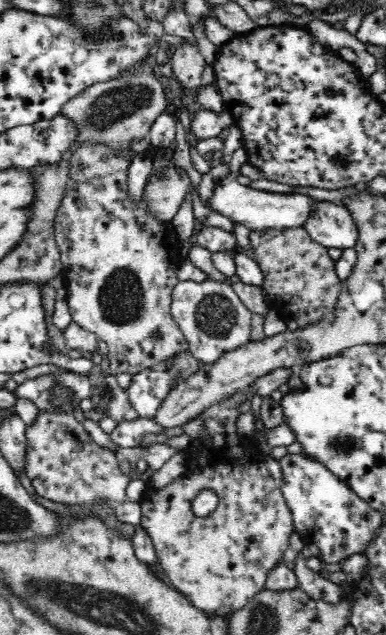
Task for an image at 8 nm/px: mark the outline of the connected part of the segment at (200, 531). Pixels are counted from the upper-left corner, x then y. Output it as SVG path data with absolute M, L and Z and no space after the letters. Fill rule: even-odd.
M236 390L218 401L211 402L204 409L200 409L191 418L198 421L200 430L194 438L194 446L190 446L192 454L187 460L187 468L170 484L155 488L148 485L145 495L139 504L141 506L141 519L138 526L152 540L153 547L164 570L165 578L170 580L173 588L182 595L192 607L214 618L222 616L229 618L238 612L250 600L254 599L265 588L265 580L270 570L278 566L282 553L290 544L291 535L294 533L293 516L284 498L281 487L278 488L276 480L270 474L266 465L266 456L262 462L256 462L260 456L252 446L246 446L250 440L238 432L238 418L240 406L251 400L244 390ZM203 490L212 490L218 495L216 510L208 518L196 518L192 512L192 500Z

